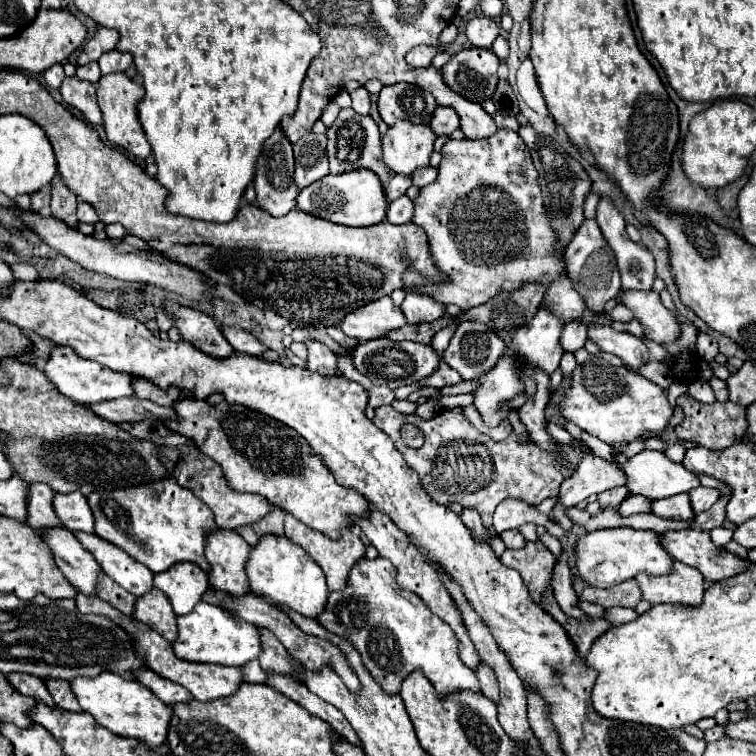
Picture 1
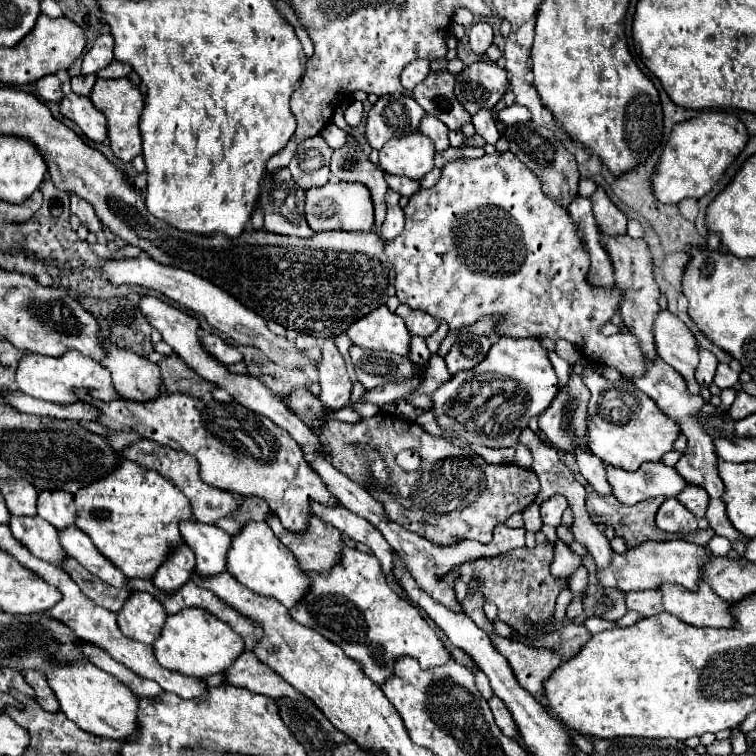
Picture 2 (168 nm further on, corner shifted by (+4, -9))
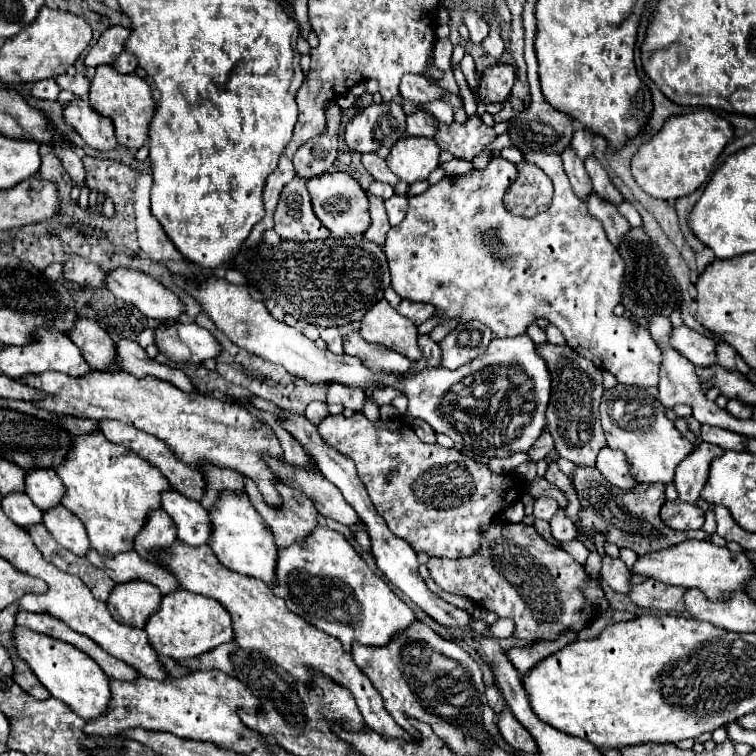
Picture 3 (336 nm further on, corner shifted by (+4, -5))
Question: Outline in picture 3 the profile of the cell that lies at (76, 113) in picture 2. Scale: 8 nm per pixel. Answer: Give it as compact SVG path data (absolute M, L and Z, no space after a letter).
M74 99L64 109L64 121L84 139L86 145L98 151L110 151L118 147L114 135L114 123L108 117L96 113L86 101Z

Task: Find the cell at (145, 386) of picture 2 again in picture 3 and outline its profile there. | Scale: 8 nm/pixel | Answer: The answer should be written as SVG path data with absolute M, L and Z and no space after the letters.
M78 317L74 329L70 329L68 337L76 343L82 357L88 361L94 371L116 371L116 347L106 329L102 329L96 321Z

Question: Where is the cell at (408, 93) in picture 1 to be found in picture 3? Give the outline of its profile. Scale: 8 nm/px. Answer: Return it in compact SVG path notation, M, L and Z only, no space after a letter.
M394 101L372 103L360 109L346 125L344 141L350 151L374 153L378 147L392 147L406 133L406 113Z

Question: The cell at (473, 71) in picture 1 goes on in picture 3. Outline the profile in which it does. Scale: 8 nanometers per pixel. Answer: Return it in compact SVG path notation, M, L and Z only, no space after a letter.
M498 63L482 75L482 83L478 87L484 103L504 103L510 97L510 89L516 81L516 73L512 65Z

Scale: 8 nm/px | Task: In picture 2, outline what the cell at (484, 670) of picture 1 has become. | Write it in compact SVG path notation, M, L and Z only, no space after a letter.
M492 695L492 697L488 699L488 705L490 705L490 709L492 709L492 713L494 713L494 719L496 719L496 725L502 729L502 733L504 733L506 737L514 737L514 733L516 733L516 723L514 723L514 719L512 719L508 707L504 705L504 701L502 701L500 697Z

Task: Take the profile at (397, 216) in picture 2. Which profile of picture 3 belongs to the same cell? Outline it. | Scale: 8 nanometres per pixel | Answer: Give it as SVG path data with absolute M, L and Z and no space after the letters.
M394 195L394 197L386 199L384 205L386 205L386 213L388 213L388 219L390 219L390 225L394 227L404 219L404 215L408 211L408 197L406 195Z

